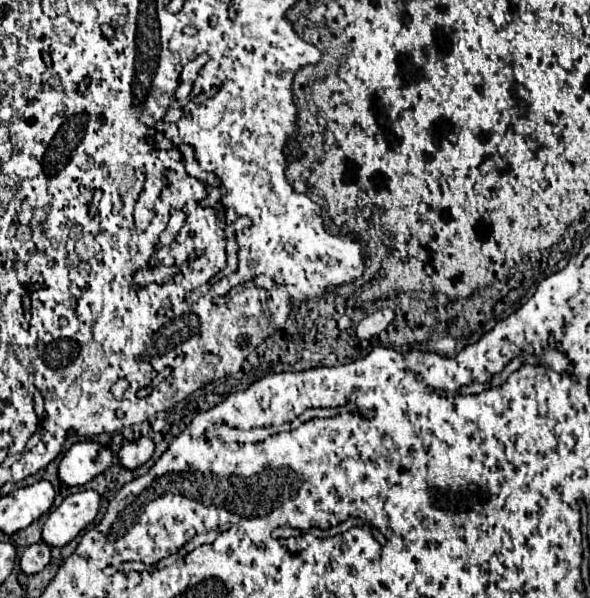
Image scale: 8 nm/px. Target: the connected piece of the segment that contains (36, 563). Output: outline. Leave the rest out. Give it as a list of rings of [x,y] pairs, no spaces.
[[[45,542],[31,544],[21,558],[21,570],[25,574],[37,574],[49,564],[49,560],[51,560],[51,552]]]

